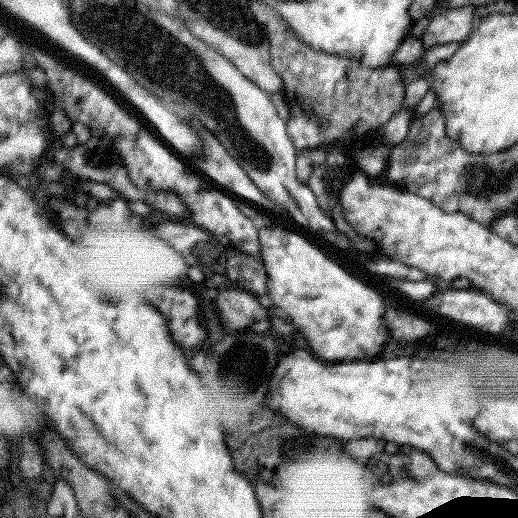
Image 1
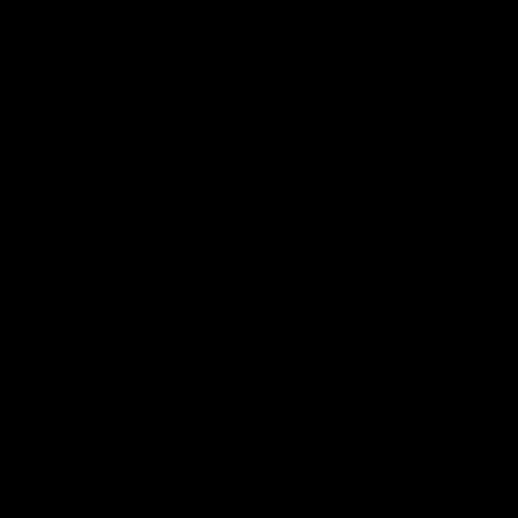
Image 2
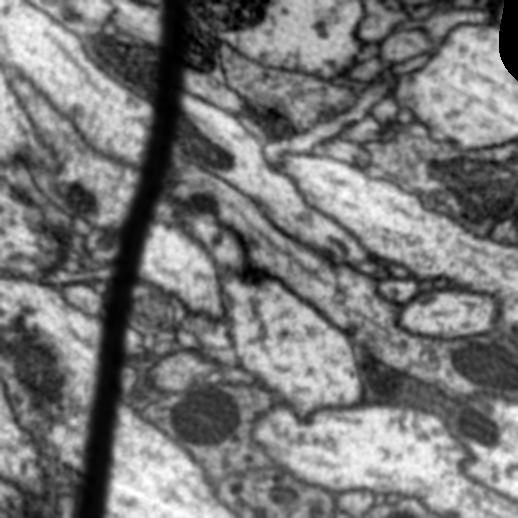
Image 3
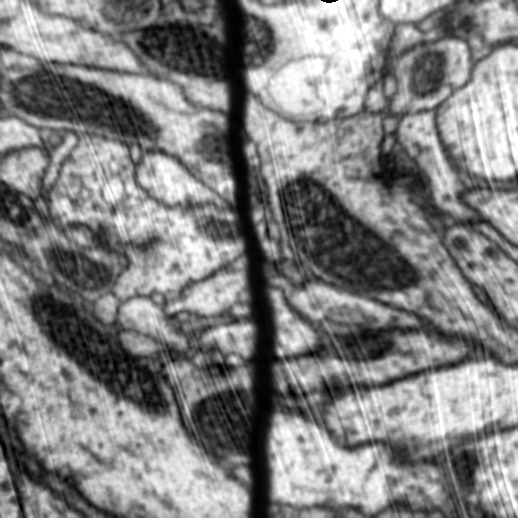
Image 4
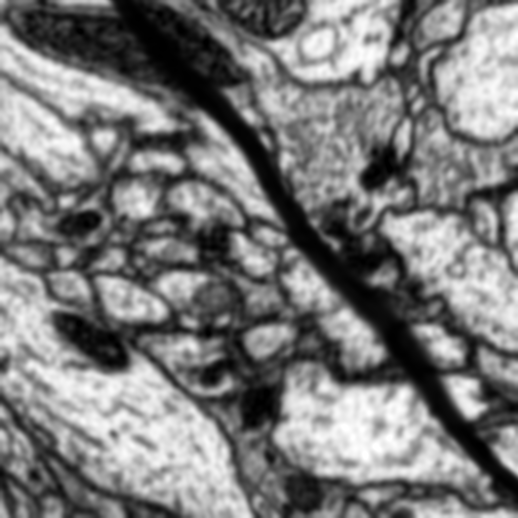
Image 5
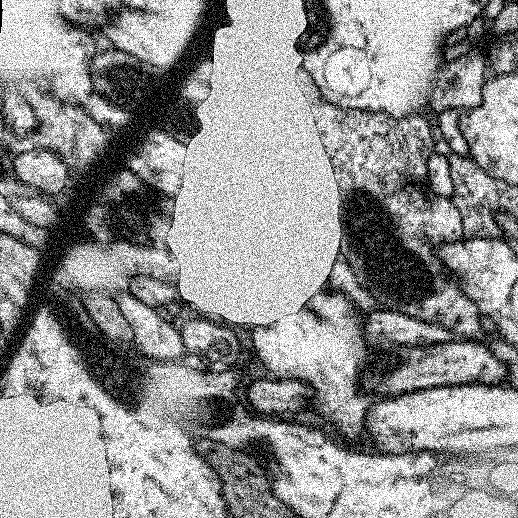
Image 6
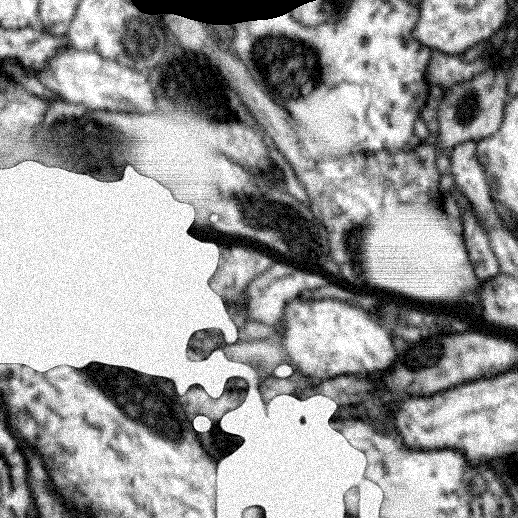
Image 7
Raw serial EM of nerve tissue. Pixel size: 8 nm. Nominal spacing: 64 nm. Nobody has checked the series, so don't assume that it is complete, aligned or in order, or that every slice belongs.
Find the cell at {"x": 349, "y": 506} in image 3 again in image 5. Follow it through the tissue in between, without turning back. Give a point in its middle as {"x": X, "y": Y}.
{"x": 379, "y": 495}

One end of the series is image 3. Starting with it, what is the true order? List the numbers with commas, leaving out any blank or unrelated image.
3, 1, 5, 6, 7, 4

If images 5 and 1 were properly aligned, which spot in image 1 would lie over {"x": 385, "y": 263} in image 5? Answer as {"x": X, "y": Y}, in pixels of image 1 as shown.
{"x": 391, "y": 243}

